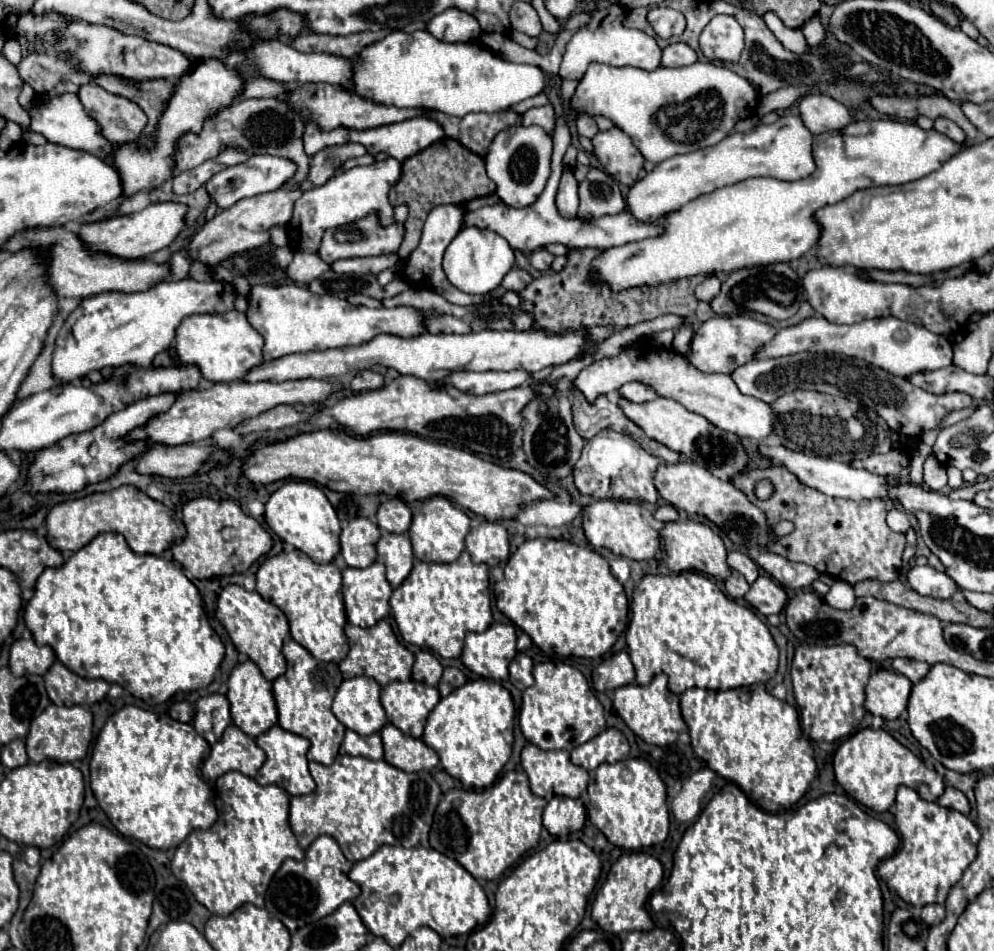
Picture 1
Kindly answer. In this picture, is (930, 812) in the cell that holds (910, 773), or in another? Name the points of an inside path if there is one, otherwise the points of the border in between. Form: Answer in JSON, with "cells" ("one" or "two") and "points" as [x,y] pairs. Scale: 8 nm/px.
{"cells":"two","points":[[893,808],[895,805],[897,791],[900,786],[908,786],[908,788],[912,788],[912,790],[918,792],[918,794],[928,802],[937,802]]}

